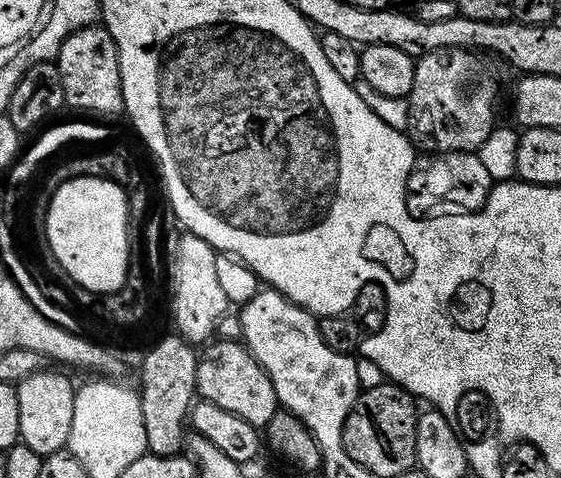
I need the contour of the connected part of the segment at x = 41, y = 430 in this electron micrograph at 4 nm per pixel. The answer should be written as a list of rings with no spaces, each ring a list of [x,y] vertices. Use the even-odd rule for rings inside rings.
[[[47,368],[28,375],[17,383],[17,405],[21,412],[22,445],[33,448],[41,455],[57,454],[66,447],[69,428],[73,428],[73,400],[76,383],[71,383],[63,374],[54,374]]]

